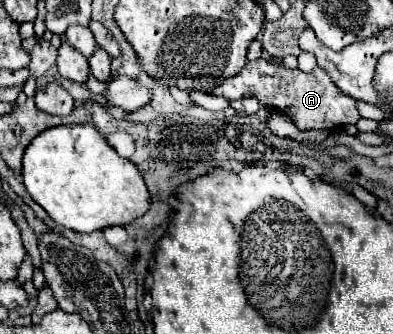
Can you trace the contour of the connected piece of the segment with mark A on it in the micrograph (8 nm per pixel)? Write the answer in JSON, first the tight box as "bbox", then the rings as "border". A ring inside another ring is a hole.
{"bbox":[211,59,359,131],"border":[[[265,59],[247,61],[245,67],[235,77],[225,79],[221,85],[213,87],[211,95],[221,95],[227,101],[255,97],[261,103],[261,107],[285,113],[301,131],[309,131],[309,129],[335,131],[349,123],[355,125],[359,119],[355,115],[357,111],[355,99],[351,95],[345,95],[321,67],[315,67],[311,73],[303,73],[299,69],[291,71],[291,69],[277,67]],[[345,109],[349,111],[347,115],[345,115]]]}

